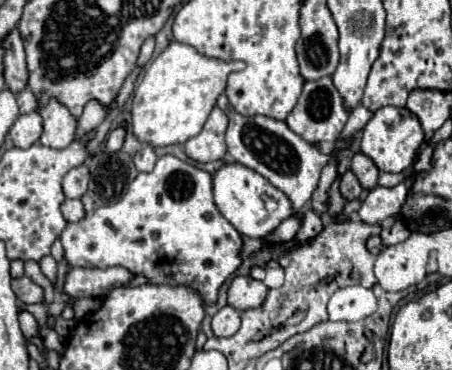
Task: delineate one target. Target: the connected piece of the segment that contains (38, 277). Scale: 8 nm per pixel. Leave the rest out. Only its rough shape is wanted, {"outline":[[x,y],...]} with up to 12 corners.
{"outline":[[26,261],[24,275],[44,289],[44,304],[53,302],[52,283],[36,261]]}

